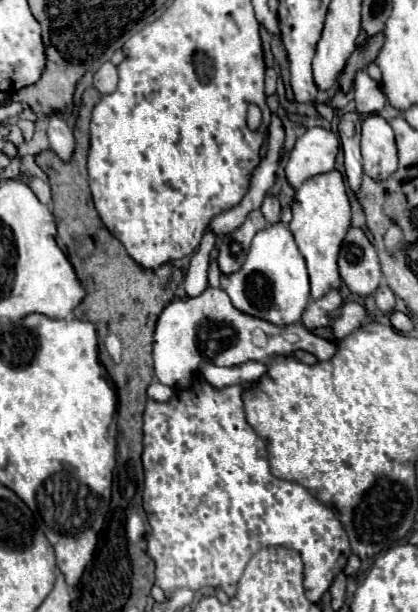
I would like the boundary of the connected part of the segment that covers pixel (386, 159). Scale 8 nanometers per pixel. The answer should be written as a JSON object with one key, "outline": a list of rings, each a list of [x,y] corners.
{"outline":[[[368,115],[362,123],[362,165],[374,181],[386,181],[398,169],[392,127],[380,115]]]}

